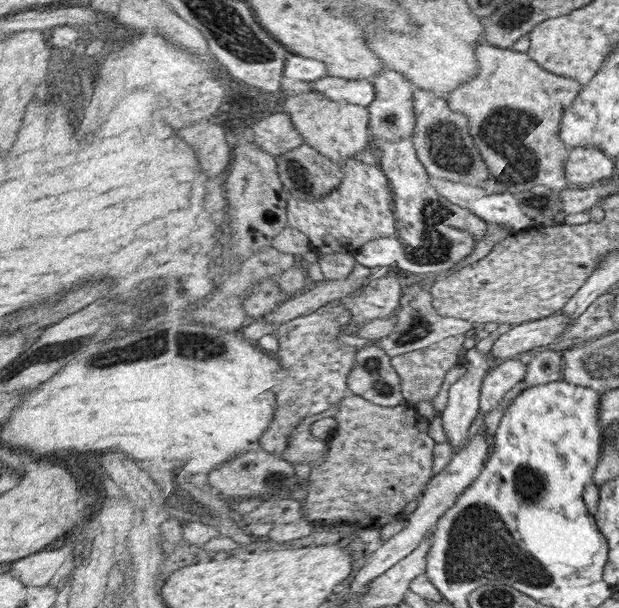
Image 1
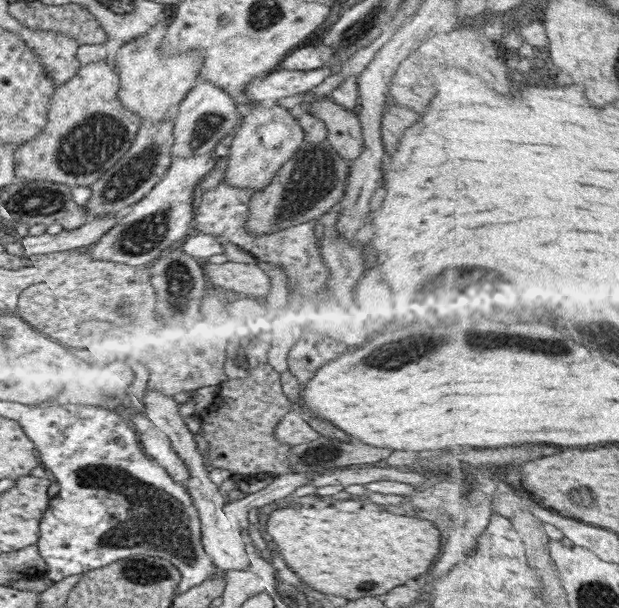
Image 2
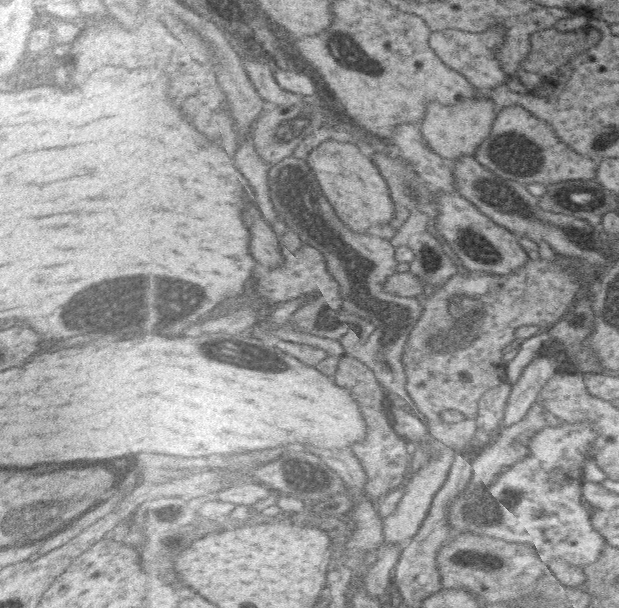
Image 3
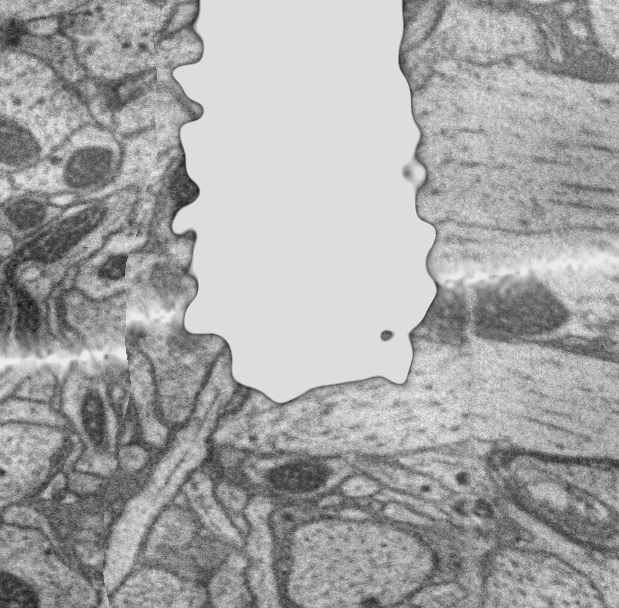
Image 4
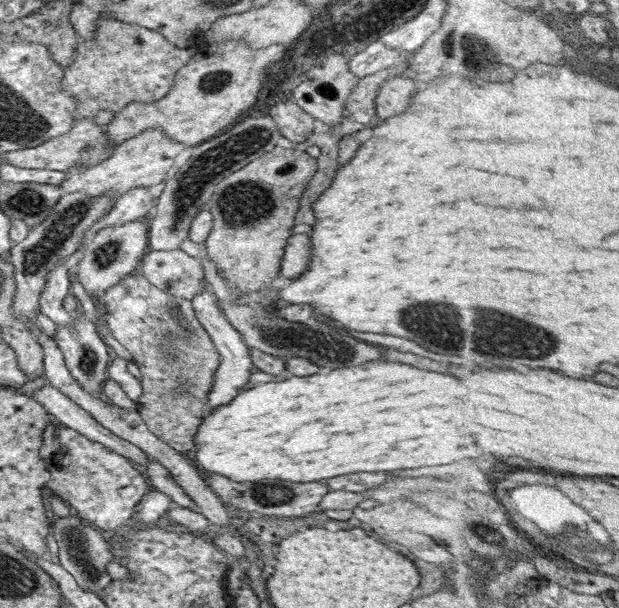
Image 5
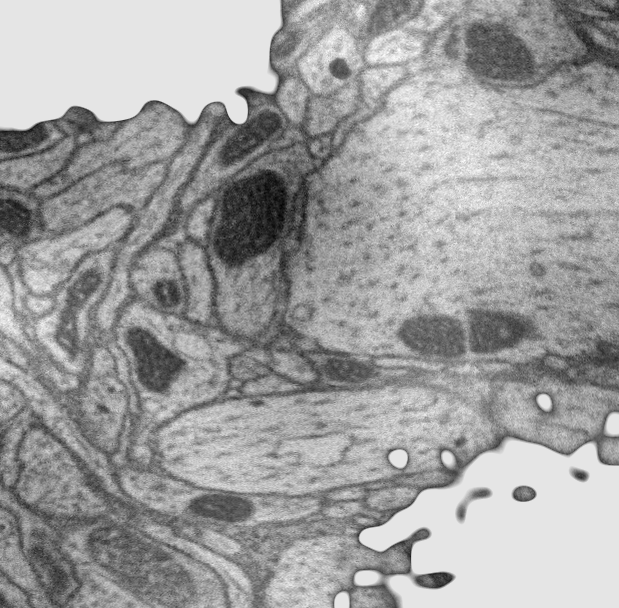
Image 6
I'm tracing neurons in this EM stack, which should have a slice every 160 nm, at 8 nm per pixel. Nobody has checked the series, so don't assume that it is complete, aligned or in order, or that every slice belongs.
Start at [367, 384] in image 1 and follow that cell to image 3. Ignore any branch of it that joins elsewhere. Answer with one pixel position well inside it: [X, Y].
[362, 263]

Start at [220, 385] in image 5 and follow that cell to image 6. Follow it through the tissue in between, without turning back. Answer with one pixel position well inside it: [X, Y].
[199, 286]

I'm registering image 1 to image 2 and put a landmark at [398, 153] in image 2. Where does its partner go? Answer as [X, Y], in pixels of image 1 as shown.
[212, 149]

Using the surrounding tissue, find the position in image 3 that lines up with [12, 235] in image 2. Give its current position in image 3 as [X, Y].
[615, 197]

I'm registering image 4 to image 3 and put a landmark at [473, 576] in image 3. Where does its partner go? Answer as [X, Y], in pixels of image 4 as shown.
[147, 567]

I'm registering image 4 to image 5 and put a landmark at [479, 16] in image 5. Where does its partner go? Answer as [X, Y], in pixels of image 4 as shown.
[477, 5]

